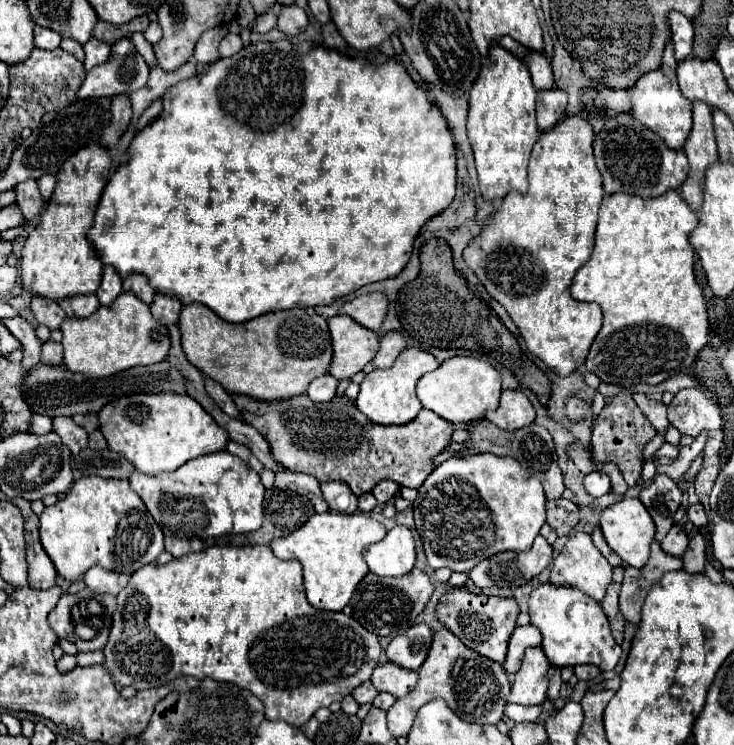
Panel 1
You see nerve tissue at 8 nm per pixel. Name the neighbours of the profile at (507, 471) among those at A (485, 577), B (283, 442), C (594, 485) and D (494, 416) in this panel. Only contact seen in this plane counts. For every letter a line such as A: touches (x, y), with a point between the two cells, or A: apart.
A: touches (503, 551)
B: touches (427, 477)
C: apart
D: apart

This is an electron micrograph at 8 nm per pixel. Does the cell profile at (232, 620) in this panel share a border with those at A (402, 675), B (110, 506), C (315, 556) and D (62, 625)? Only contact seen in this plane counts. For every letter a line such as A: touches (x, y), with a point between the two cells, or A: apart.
A: touches (373, 671)
B: touches (143, 566)
C: touches (302, 581)
D: touches (112, 623)

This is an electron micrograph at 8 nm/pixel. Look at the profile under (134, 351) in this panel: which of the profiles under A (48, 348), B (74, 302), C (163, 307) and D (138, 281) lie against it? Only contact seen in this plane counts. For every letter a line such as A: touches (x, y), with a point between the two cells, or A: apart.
A: touches (63, 351)
B: touches (84, 316)
C: touches (155, 317)
D: touches (137, 296)

